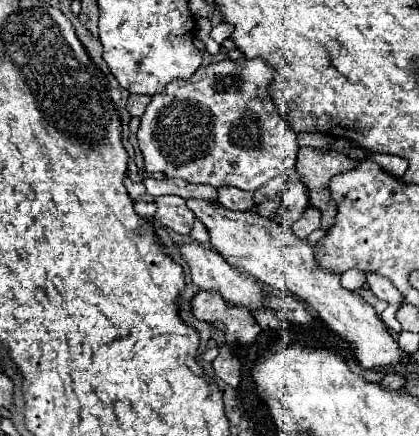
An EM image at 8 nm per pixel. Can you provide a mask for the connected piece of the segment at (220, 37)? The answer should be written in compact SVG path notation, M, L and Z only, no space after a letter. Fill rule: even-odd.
M219 22L219 24L211 30L211 38L213 38L217 44L221 44L225 38L231 36L231 32L233 32L233 26L229 26L227 22Z

